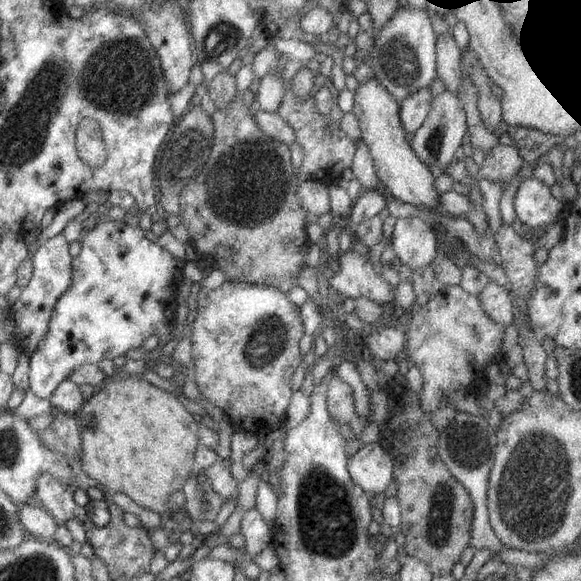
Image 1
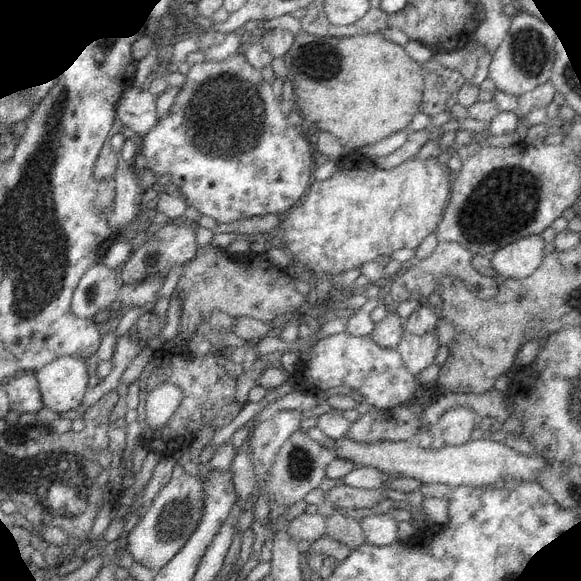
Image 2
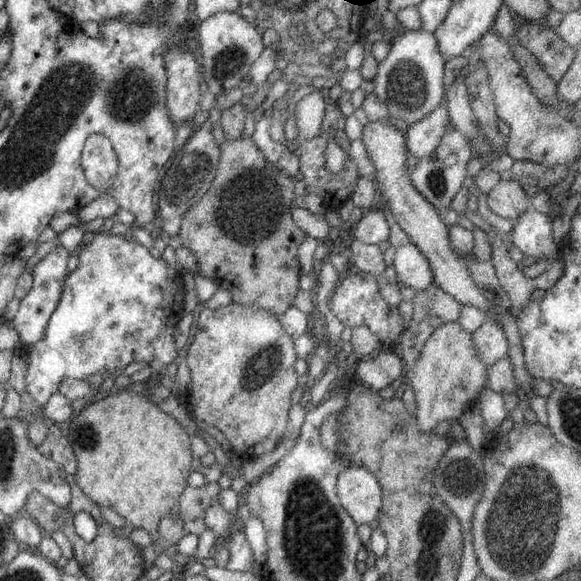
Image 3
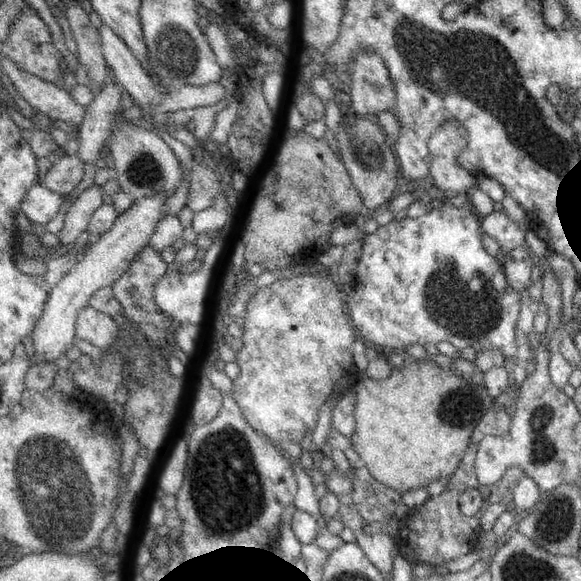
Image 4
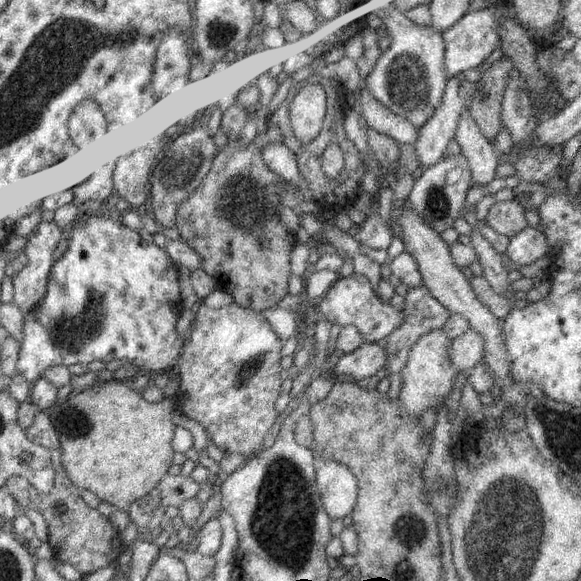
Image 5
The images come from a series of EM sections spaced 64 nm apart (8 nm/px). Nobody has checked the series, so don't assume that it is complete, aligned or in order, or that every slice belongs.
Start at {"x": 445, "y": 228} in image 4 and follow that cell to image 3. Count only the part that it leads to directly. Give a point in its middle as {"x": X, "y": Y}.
{"x": 121, "y": 307}

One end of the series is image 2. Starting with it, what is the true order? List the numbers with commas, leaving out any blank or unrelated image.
2, 4, 5, 3, 1

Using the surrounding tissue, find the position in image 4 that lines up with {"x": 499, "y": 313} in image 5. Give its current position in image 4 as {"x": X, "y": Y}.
{"x": 58, "y": 280}

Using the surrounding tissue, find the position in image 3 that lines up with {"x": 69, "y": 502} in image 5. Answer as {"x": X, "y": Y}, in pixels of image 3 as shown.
{"x": 92, "y": 520}

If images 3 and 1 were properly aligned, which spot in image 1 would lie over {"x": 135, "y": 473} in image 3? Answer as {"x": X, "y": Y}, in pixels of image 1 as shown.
{"x": 144, "y": 455}

